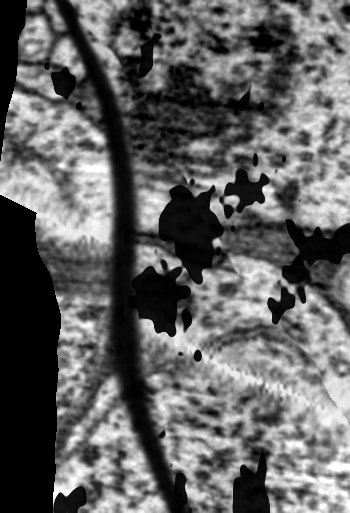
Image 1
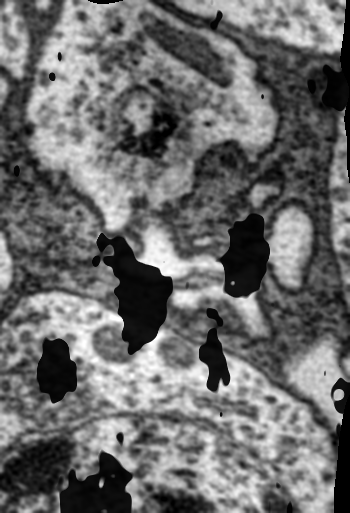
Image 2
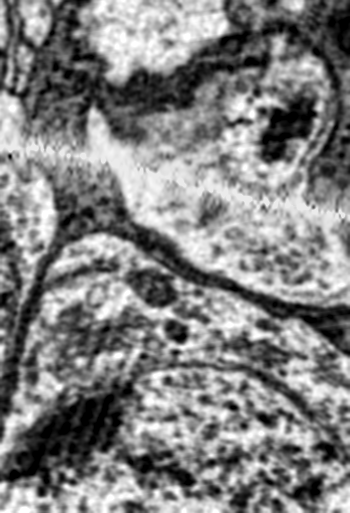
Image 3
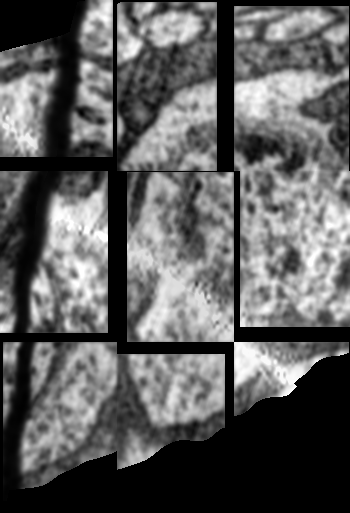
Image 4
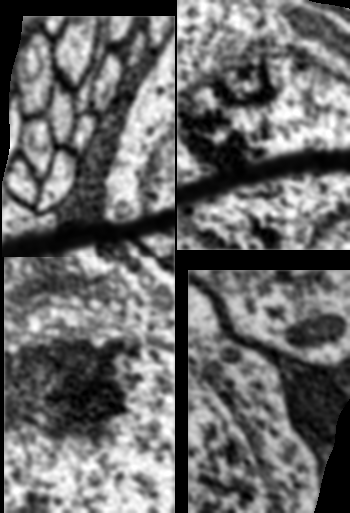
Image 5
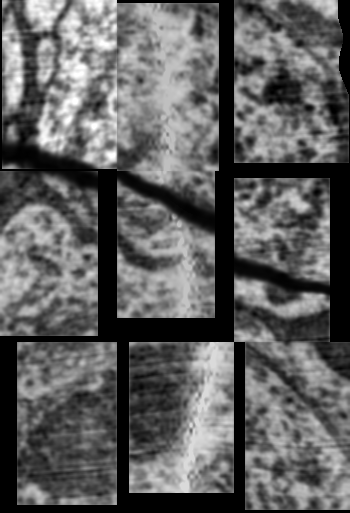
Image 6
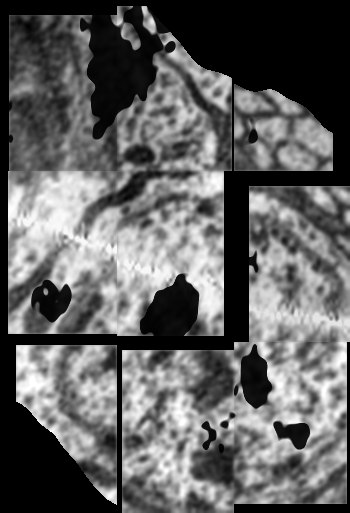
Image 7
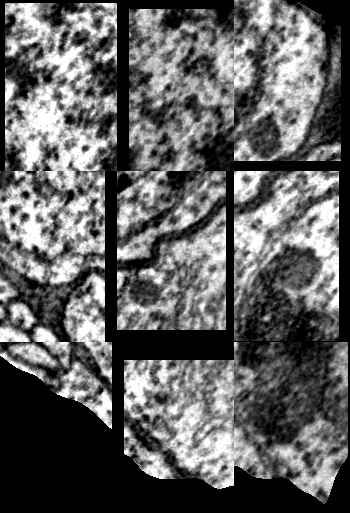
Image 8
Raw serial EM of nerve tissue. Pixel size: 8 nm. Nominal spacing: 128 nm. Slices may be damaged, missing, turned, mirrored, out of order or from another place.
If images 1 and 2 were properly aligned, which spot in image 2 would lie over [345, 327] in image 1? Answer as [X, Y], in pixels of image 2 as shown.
[298, 411]

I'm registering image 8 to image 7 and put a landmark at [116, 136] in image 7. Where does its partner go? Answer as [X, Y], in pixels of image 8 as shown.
[177, 315]

